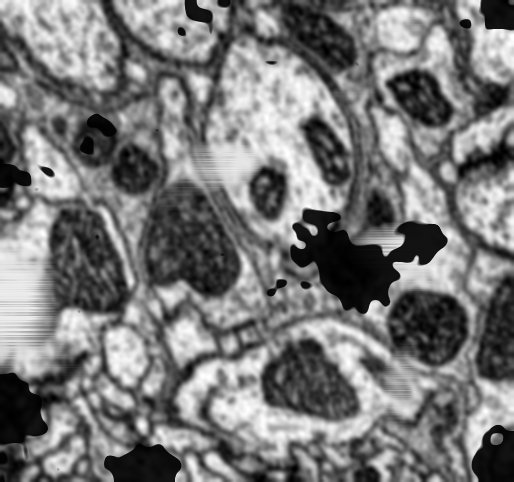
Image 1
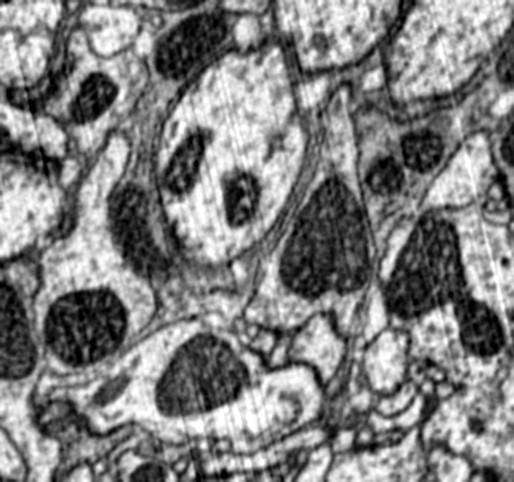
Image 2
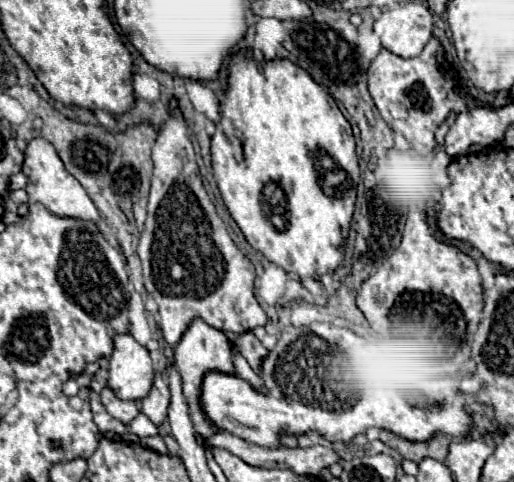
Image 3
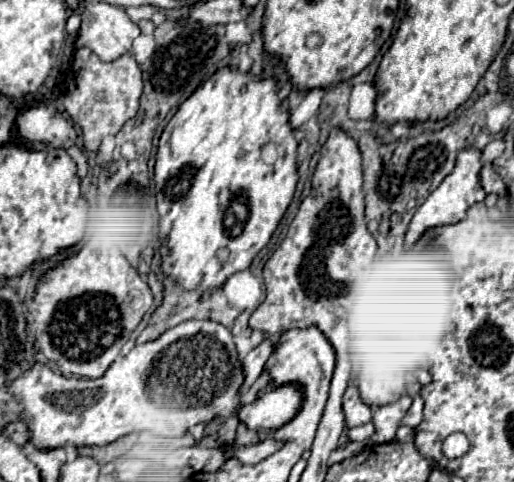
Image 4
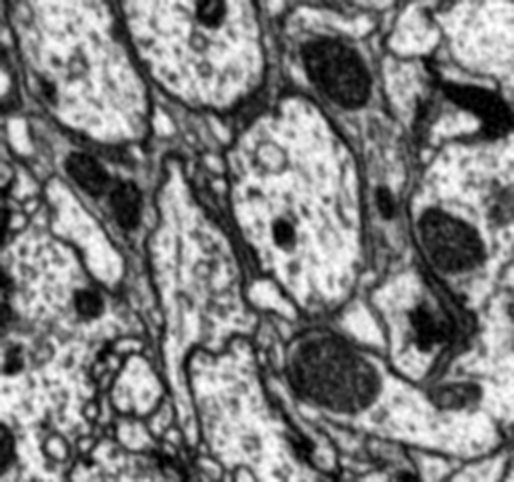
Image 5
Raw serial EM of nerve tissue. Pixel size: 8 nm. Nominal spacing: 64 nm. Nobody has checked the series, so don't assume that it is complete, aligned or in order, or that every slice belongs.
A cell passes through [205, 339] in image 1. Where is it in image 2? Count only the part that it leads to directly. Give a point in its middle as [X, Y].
[317, 344]

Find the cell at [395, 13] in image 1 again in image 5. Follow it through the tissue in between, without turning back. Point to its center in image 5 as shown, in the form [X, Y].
[414, 35]

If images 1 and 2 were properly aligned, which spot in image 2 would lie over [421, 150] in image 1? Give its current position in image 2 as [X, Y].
[92, 150]

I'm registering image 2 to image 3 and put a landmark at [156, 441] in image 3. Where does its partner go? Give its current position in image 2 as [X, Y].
[357, 441]

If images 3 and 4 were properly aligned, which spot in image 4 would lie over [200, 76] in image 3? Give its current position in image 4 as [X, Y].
[313, 76]

